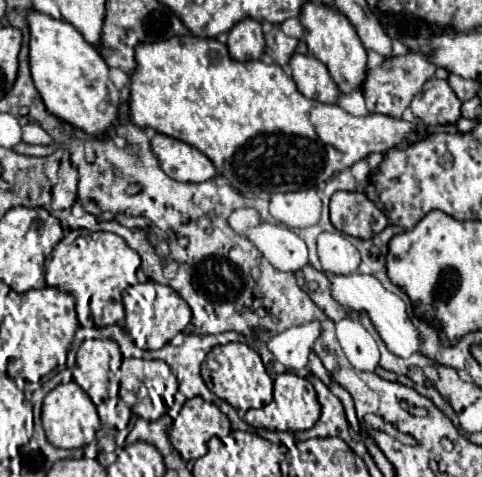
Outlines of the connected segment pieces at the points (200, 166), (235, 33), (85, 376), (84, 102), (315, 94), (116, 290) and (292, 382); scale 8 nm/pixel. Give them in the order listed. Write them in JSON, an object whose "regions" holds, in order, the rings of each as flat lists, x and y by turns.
{"regions":[[[155,134,155,138,151,140,151,148,157,154,163,172,175,180,207,182,217,176,217,168,213,166,213,162,203,152,181,140]],[[245,18,245,20,237,22,229,32,227,48,229,48,231,58,235,58,235,60,241,60,241,62,257,60,265,50,261,22,253,20,253,18]],[[88,339,77,351,77,364,72,370,72,377,99,408,107,396,107,380,109,370,113,372,113,380,117,382,117,394,120,384,115,373,122,364,122,353,119,345,111,339]],[[27,10,27,22,31,30,29,68,47,110,87,134,103,136,117,124,119,90,109,80,109,66,101,58,99,50,63,18,57,20,49,14]],[[293,54,289,60,293,80,299,88,299,92,307,98,325,102,325,104,337,104,341,98,339,86,327,72,327,66,319,62,315,56,303,56,303,54]],[[71,230,57,246,51,258,45,262,47,286,59,288,75,298,75,310,81,326,111,326,125,318,121,294,127,286,137,284,137,270,141,258,127,242,113,232]],[[285,372,285,374,275,376,273,400,259,410,249,410,245,414,245,422,253,428,297,432,297,430,313,428,315,422,319,420,319,416,321,416,321,408,319,408,319,400,317,400,317,392,315,392,313,384,307,378,301,378,293,372]]]}

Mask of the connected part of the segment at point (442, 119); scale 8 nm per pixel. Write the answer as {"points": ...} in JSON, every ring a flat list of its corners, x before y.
{"points":[[431,78,423,90,413,98,411,110,417,120,429,126,455,124,461,118,461,100,455,96,447,80]]}

